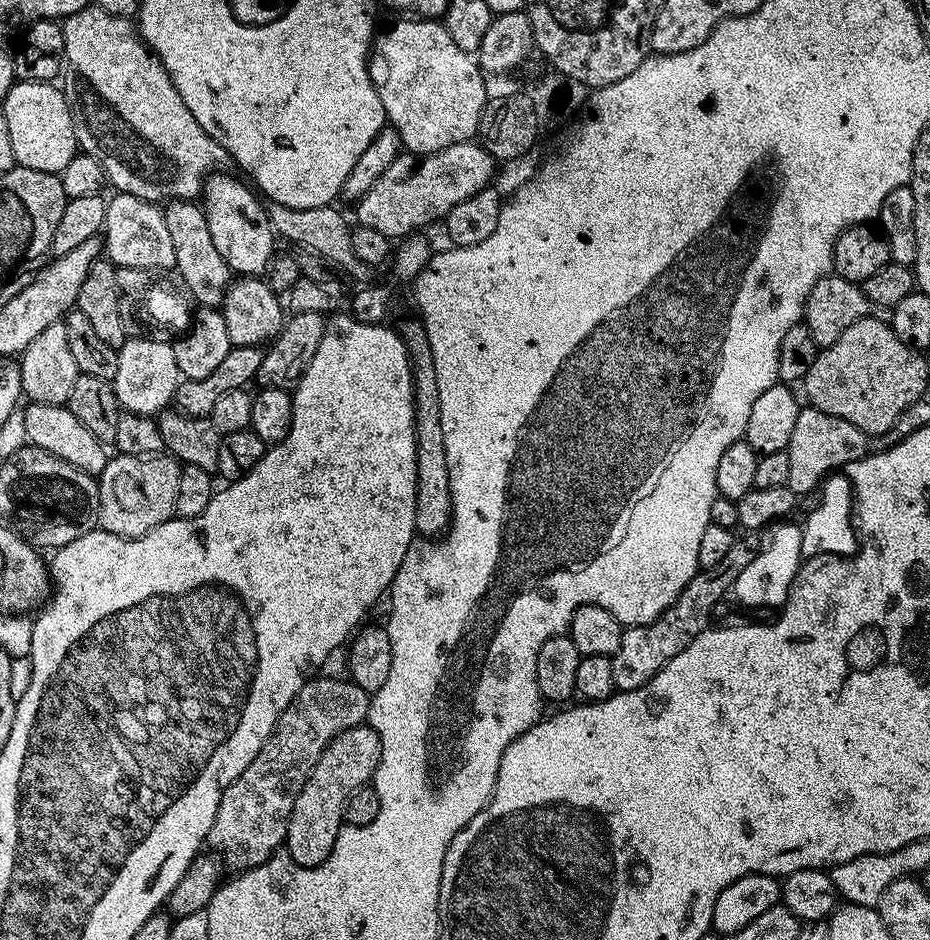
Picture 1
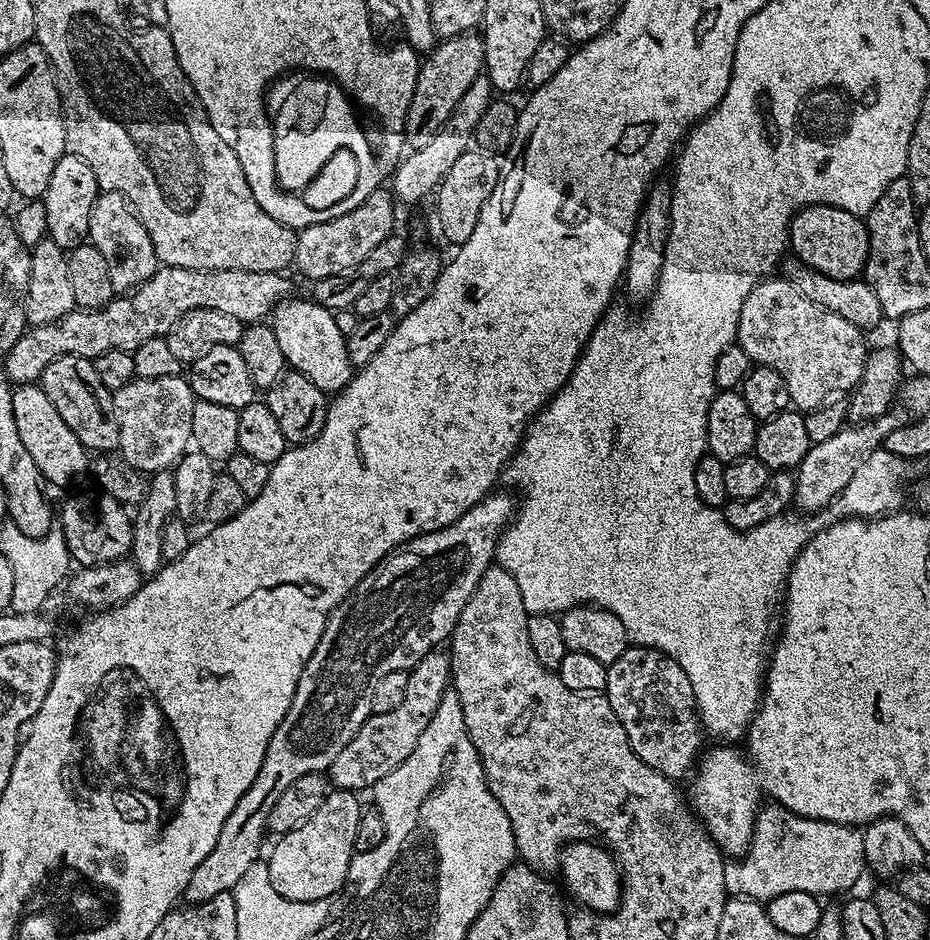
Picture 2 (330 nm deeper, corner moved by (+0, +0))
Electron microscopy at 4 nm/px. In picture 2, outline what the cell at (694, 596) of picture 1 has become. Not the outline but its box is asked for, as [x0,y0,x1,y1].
[794,406,910,514]

